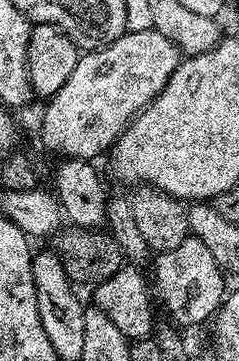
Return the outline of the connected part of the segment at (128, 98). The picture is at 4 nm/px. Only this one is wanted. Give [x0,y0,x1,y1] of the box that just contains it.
[40,28,182,162]

